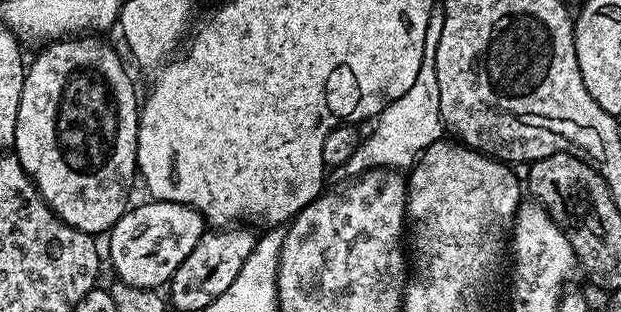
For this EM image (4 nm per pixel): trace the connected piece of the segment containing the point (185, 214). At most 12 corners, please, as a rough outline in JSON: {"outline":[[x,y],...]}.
{"outline":[[149,199],[107,233],[115,279],[159,289],[206,234],[184,204]]}

